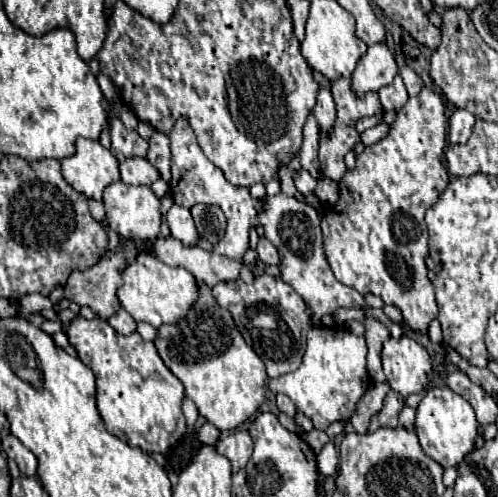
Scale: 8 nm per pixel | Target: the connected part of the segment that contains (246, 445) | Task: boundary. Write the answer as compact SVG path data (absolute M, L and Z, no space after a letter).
M231 431L219 439L215 449L217 449L217 453L225 455L231 461L233 473L237 473L239 469L243 469L247 465L249 457L253 453L253 441L247 431Z

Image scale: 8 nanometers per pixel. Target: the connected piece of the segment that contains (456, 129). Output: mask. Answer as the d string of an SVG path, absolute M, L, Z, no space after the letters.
M455 109L449 117L449 141L451 143L463 143L471 135L471 129L475 125L475 117L465 109Z

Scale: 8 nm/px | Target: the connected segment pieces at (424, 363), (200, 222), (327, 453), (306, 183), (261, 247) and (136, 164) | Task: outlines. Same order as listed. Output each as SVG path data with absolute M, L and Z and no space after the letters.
M409 335L389 337L381 349L381 363L391 389L403 397L421 391L431 381L429 353Z
M193 205L191 215L201 237L209 239L213 245L223 237L227 219L217 205Z
M325 443L323 445L323 449L319 451L319 455L317 455L317 465L319 465L319 471L325 475L325 477L333 477L337 471L337 463L339 463L339 459L337 459L337 449L335 449L335 445L333 443Z
M301 169L301 171L299 171L299 177L295 179L295 185L297 185L297 189L299 189L303 195L311 195L311 193L315 193L317 181L315 181L305 169Z
M265 237L259 239L257 243L257 253L259 253L259 259L265 263L265 265L279 265L279 253L275 249L275 245L271 241L267 241Z
M133 157L121 163L121 181L127 185L151 185L159 179L159 171L141 157Z

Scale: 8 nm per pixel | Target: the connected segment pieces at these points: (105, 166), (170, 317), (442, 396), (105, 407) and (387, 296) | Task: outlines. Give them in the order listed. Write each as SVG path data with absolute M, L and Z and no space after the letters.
M79 137L75 153L61 159L61 173L73 189L101 201L103 189L119 181L119 161L99 141Z
M139 253L135 263L127 265L127 269L123 271L123 287L117 295L123 309L129 311L137 323L145 321L153 327L161 327L163 323L175 325L189 313L189 309L193 309L199 299L199 285L189 271L169 267L149 253Z
M435 387L431 389L423 401L417 407L417 419L415 419L415 431L419 437L419 443L427 455L431 455L437 463L447 467L457 467L463 457L473 451L477 441L477 419L473 413L473 407L457 393L453 393L449 387Z
M79 315L65 331L79 359L97 377L97 409L109 433L147 453L165 453L185 435L187 425L181 411L183 385L167 369L153 343L143 341L139 333L119 335L99 317L89 321Z
M423 87L421 93L419 93L417 97L409 97L409 101L407 101L407 103L403 105L403 109L397 113L397 119L393 121L393 129L391 129L381 141L377 141L377 143L373 143L373 145L367 145L367 147L363 149L363 153L357 155L357 165L355 165L355 169L353 169L353 171L347 171L345 177L343 177L343 181L339 181L339 197L341 197L341 199L339 199L333 207L325 209L325 215L323 215L323 219L321 219L321 229L323 229L323 237L325 237L325 253L327 253L327 259L329 259L329 265L331 265L333 273L335 273L335 277L337 277L341 283L345 283L345 285L357 289L361 295L373 293L373 295L379 295L387 305L399 307L401 313L403 313L403 321L405 321L411 329L417 329L417 331L421 331L421 333L427 333L429 323L437 317L435 291L433 291L433 285L431 285L431 281L429 281L429 277L427 277L427 265L425 265L425 259L427 259L427 255L429 255L429 249L427 249L429 233L427 233L427 225L425 225L423 217L425 217L425 211L427 211L431 205L437 203L437 199L441 197L441 193L445 191L445 187L447 187L447 183L449 183L449 173L447 173L447 169L443 167L443 161L441 161L445 143L447 143L445 105L443 105L443 101L441 101L441 97L439 97L437 93L433 93L431 89Z

